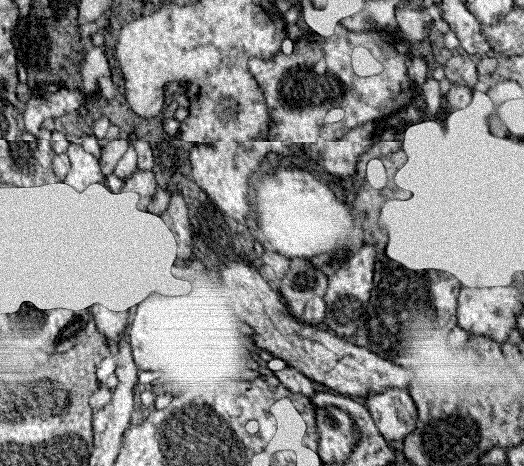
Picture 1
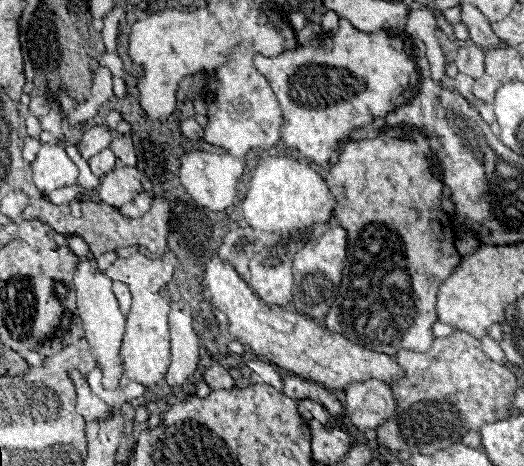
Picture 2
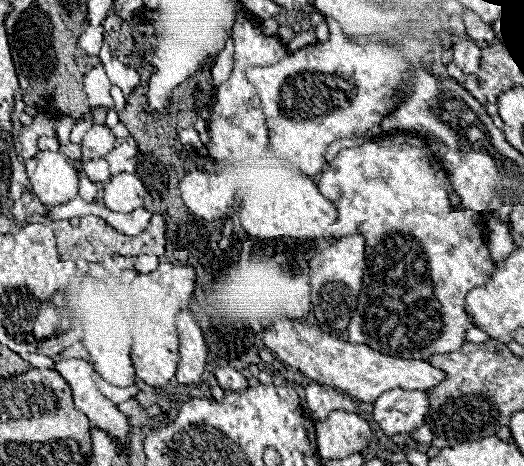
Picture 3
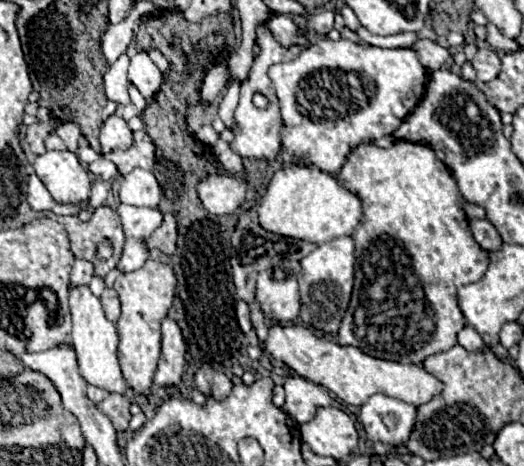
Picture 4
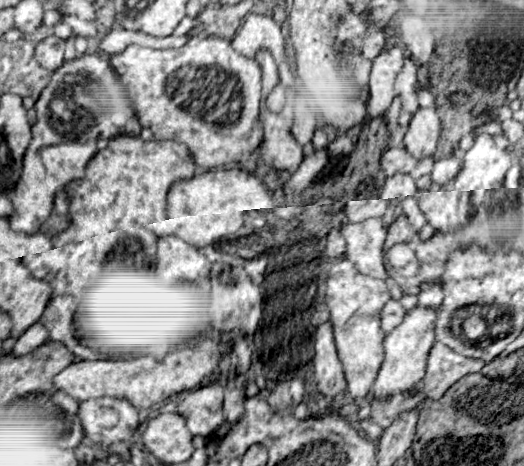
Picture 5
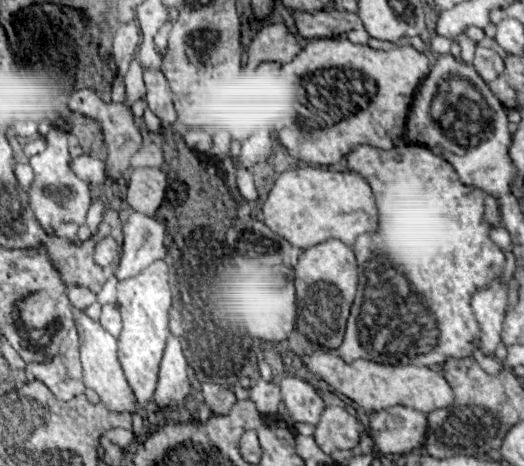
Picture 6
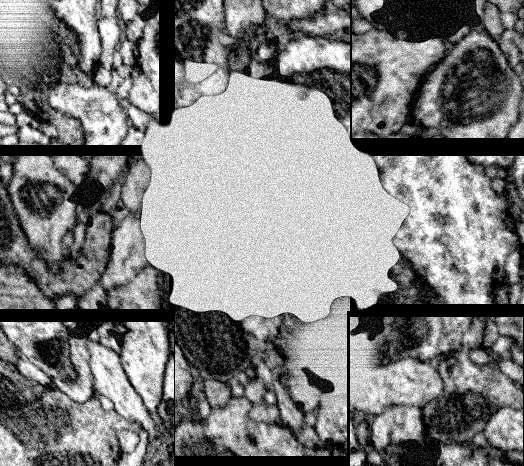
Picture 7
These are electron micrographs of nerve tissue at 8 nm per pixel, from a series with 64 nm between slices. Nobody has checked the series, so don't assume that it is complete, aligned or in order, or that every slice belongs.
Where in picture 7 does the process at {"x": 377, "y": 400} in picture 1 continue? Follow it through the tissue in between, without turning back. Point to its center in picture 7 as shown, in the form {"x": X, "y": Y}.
{"x": 394, "y": 426}

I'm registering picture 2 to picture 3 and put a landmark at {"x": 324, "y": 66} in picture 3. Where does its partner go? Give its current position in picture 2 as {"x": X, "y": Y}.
{"x": 334, "y": 59}

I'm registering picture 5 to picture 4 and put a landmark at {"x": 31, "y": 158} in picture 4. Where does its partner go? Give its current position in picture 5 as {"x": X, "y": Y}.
{"x": 511, "y": 156}

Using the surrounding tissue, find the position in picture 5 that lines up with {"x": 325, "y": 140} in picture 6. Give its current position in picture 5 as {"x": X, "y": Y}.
{"x": 212, "y": 140}

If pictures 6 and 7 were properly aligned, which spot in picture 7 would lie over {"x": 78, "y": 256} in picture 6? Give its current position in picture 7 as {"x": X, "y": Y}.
{"x": 60, "y": 259}

